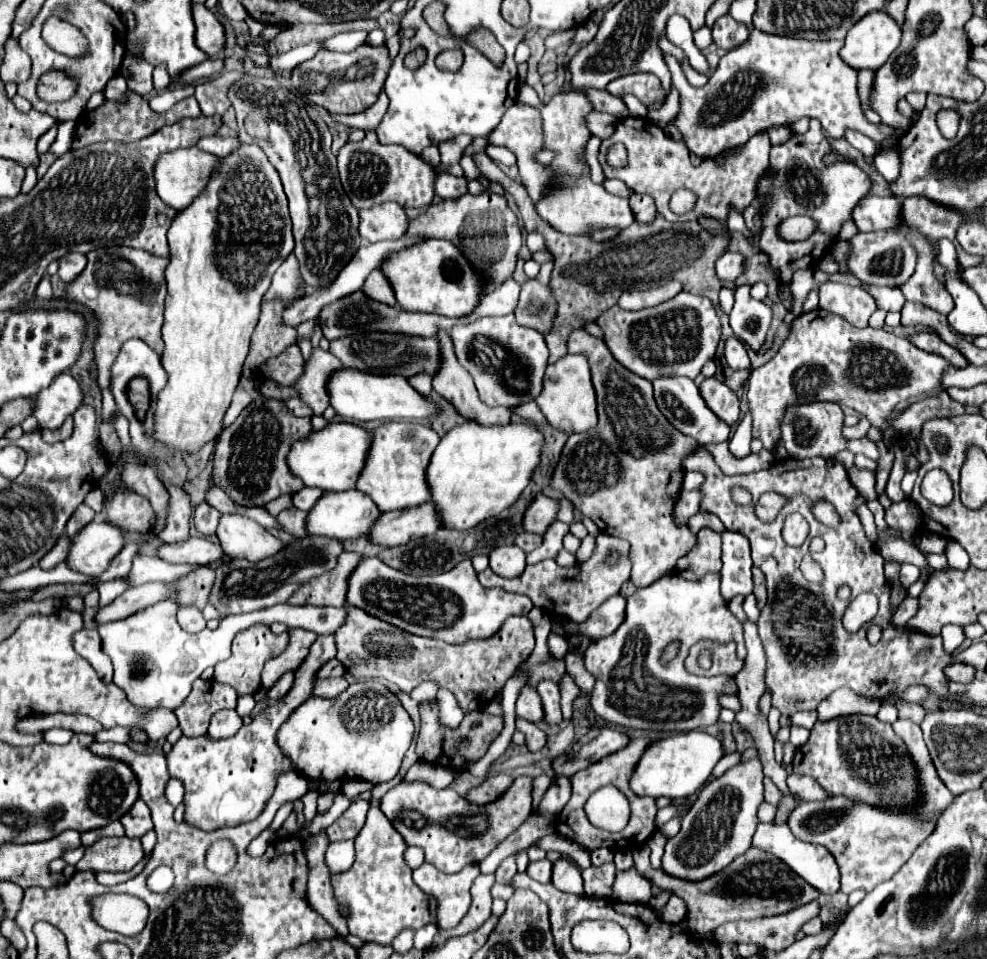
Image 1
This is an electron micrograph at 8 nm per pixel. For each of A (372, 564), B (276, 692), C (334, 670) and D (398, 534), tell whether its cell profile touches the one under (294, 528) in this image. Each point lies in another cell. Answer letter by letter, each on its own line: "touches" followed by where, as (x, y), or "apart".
A: apart
B: apart
C: apart
D: apart

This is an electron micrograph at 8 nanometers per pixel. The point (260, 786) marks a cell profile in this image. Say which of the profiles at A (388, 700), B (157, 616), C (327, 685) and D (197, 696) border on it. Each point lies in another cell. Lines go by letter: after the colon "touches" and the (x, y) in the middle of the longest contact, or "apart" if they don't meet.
A: touches (280, 728)
B: touches (325, 634)
C: touches (313, 687)
D: touches (194, 736)

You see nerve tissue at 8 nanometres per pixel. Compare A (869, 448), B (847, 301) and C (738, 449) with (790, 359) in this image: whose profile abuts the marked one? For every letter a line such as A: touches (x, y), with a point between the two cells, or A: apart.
A: touches (804, 404)
B: touches (842, 317)
C: touches (750, 424)

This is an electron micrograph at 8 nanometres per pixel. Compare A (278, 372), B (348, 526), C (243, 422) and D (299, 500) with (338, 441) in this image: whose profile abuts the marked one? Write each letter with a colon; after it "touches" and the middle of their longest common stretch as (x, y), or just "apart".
A: apart
B: touches (339, 491)
C: touches (287, 460)
D: touches (316, 488)

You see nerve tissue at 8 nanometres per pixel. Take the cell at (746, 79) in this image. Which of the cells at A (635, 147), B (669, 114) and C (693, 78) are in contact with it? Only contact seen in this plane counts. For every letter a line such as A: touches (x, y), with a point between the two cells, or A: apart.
A: touches (751, 137)
B: touches (679, 102)
C: touches (687, 79)

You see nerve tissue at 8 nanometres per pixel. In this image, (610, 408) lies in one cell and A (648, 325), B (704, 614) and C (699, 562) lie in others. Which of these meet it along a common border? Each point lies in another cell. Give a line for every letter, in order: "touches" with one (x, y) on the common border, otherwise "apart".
A: touches (622, 364)
B: touches (655, 581)
C: touches (688, 552)

